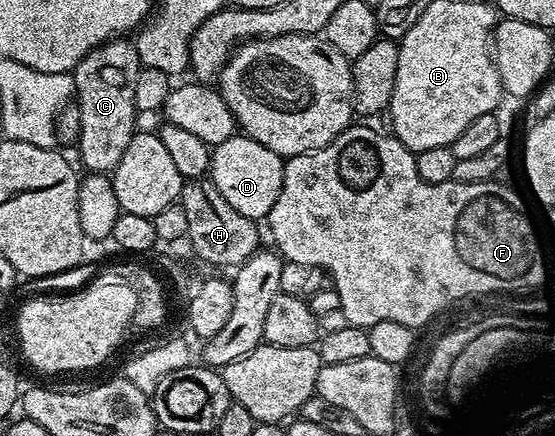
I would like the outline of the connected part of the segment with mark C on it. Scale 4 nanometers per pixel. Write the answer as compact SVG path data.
M111 39L88 51L72 71L74 97L80 115L76 134L78 157L90 173L109 174L118 165L118 157L134 137L134 84L140 64L130 39Z

